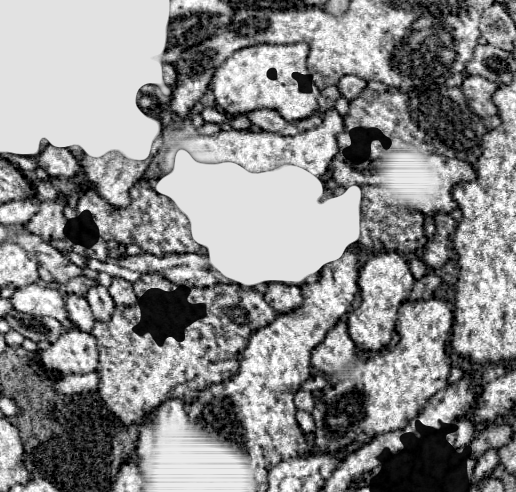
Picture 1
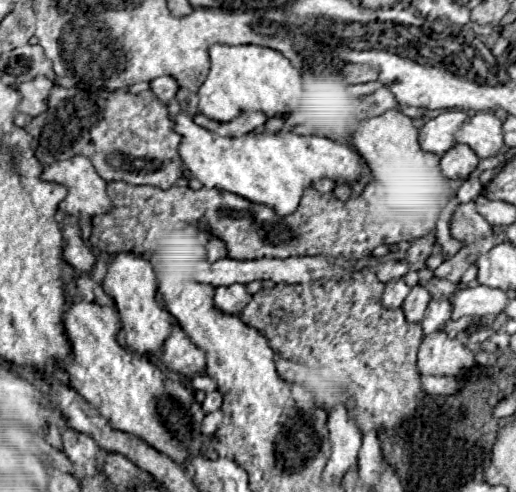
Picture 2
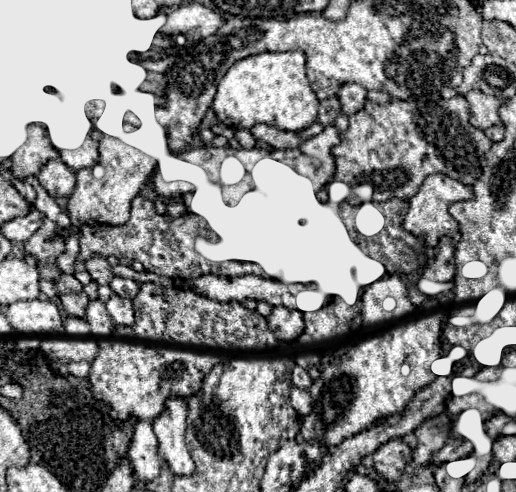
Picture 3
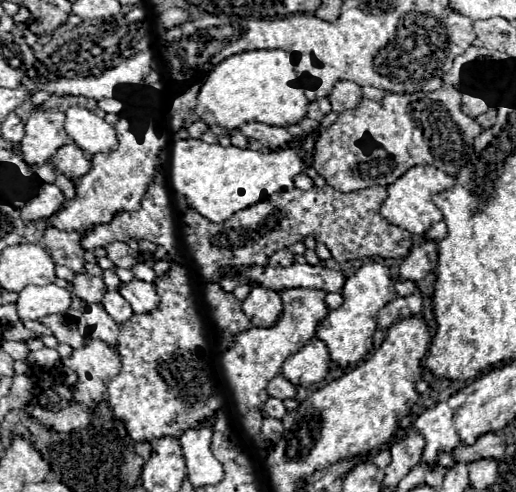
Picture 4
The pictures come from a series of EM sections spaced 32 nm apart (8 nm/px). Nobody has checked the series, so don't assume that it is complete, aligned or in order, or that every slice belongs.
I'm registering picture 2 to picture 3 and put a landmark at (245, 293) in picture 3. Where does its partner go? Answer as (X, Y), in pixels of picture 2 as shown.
(271, 273)

